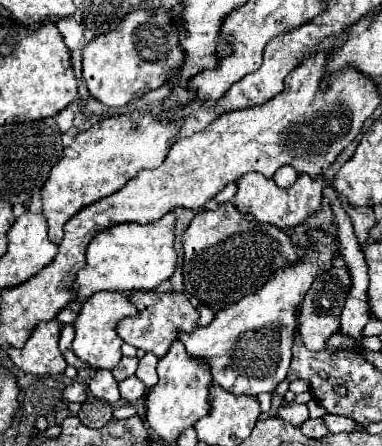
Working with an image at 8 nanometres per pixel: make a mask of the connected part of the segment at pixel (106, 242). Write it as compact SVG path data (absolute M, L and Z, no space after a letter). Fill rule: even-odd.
M171 211L147 225L119 223L97 233L87 247L87 267L77 273L73 289L77 289L77 301L85 301L97 291L151 291L175 273L175 265L175 213Z

